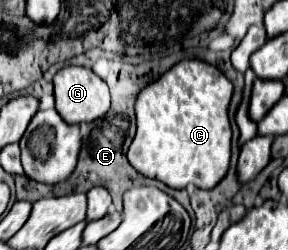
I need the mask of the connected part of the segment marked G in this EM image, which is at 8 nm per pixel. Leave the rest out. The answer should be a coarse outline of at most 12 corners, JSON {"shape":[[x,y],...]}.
{"shape":[[89,68],[55,74],[55,110],[67,124],[109,110],[109,86]]}

